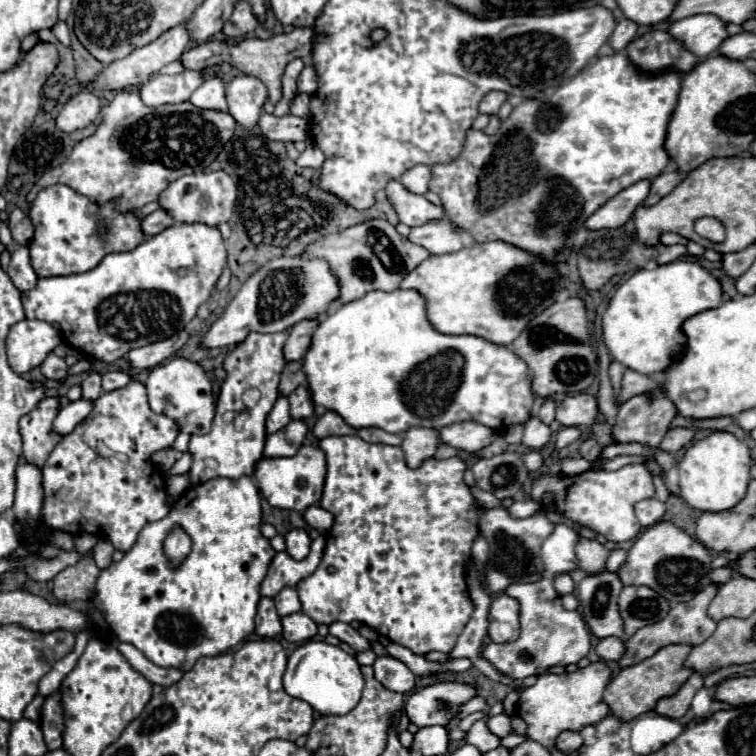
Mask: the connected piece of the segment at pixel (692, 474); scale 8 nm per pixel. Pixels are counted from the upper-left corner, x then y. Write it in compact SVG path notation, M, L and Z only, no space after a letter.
M716 431L694 443L678 465L684 501L698 511L726 511L742 501L750 483L750 447L730 433Z

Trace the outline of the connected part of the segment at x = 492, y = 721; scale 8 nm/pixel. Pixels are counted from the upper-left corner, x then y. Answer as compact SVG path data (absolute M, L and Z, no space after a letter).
M494 715L494 717L488 717L488 729L498 735L498 737L506 737L508 733L512 733L510 729L510 717L508 715Z

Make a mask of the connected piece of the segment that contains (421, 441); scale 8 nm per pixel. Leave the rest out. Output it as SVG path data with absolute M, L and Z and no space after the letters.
M410 427L404 435L402 451L410 467L418 467L424 459L432 457L438 447L438 431L428 427Z

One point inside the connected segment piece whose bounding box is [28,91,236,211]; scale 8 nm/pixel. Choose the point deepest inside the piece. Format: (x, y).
(137, 151)

